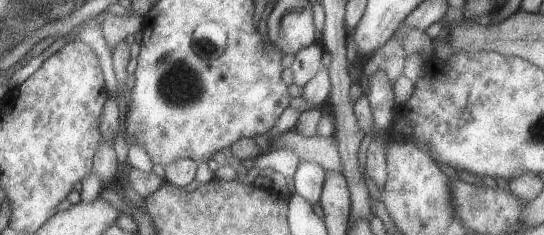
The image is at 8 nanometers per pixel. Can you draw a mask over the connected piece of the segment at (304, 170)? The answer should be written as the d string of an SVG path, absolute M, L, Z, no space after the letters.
M301 160L294 175L295 192L302 195L310 204L320 204L326 170L320 164Z

